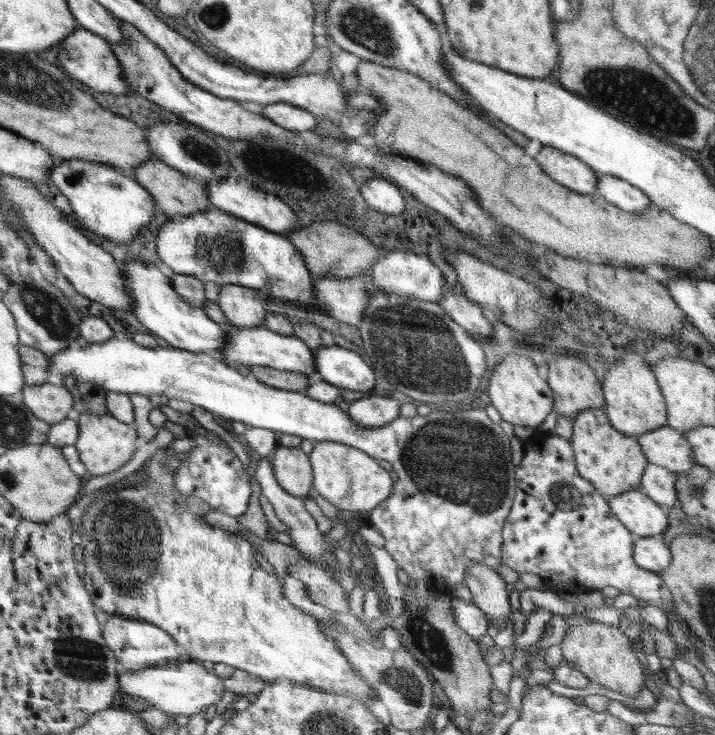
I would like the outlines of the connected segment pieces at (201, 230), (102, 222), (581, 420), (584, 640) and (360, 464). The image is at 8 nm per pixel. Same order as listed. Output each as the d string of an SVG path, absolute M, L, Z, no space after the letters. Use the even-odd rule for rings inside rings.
M208 208L188 216L171 216L156 232L159 260L174 274L221 286L238 284L259 290L265 296L297 303L302 310L322 310L313 293L314 279L302 256L285 235L250 224L218 208Z
M82 159L57 160L48 177L69 200L74 214L84 227L118 244L137 238L142 230L148 228L148 224L154 220L158 210L151 194L137 180L134 180L134 177L127 175L126 170L123 171L104 163L93 163Z
M602 409L581 410L576 416L570 417L570 420L573 422L570 444L580 476L594 485L594 489L605 499L639 489L640 479L648 462L637 438L626 436L614 428Z
M590 620L586 625L570 625L560 645L564 660L582 671L592 683L637 698L645 688L645 675L643 666L634 653L633 642L616 626Z
M333 440L314 441L314 447L309 454L309 462L313 471L313 486L318 494L337 508L356 512L372 511L382 500L390 499L394 482L388 471L358 448Z

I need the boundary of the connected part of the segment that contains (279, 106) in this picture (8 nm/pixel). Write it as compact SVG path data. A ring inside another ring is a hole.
M276 103L264 106L262 114L268 116L274 124L280 124L280 126L284 126L288 130L298 130L298 132L302 132L302 130L313 132L317 121L320 120L319 116L312 115L306 109L292 106L288 103Z

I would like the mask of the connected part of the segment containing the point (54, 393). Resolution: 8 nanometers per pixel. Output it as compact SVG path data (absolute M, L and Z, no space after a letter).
M50 383L41 385L26 385L20 396L30 412L50 425L73 414L74 396L64 385L56 386Z

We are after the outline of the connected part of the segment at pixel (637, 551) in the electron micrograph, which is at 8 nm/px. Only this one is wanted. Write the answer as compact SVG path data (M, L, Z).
M660 536L636 538L633 559L640 568L654 573L660 573L672 562L669 546Z

